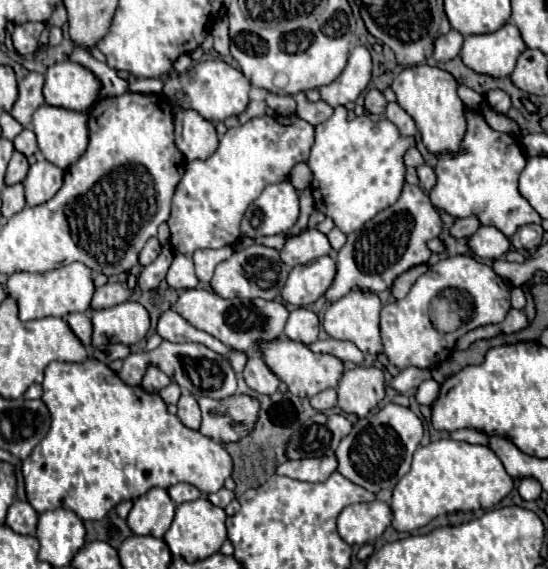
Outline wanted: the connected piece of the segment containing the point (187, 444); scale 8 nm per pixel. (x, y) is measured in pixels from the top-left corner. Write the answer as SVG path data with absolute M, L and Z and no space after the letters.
M92 356L82 364L52 362L44 372L42 388L42 400L52 414L52 426L46 438L22 462L28 502L38 514L70 508L82 520L102 520L118 502L126 498L136 500L152 486L170 488L178 482L186 482L200 492L210 494L218 492L232 474L232 458L222 444L202 436L198 430L186 428L178 416L168 414L166 404L158 394L124 384L108 364L94 360Z

